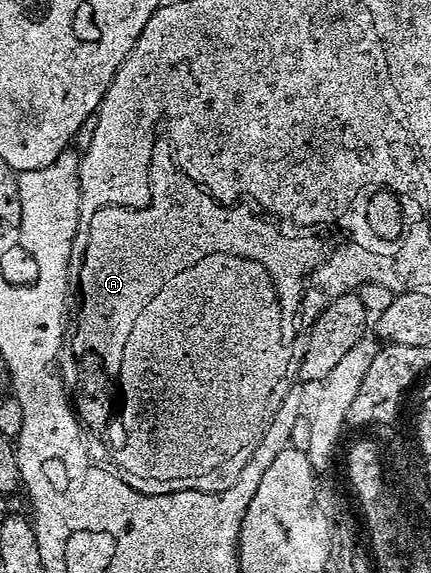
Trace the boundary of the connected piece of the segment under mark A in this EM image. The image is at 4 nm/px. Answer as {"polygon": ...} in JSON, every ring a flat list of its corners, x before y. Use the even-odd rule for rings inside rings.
{"polygon":[[158,152,153,170,152,197,148,206,141,210,104,206,93,218,87,219,88,239,84,242,84,259,80,262,78,293,78,300,84,303,84,311,77,304,67,307,68,325,64,329,63,344,58,355,58,369,61,382,70,391,93,461,110,462,108,464,113,467,121,466,116,468,125,475,133,474,148,482,173,482,173,487,201,490,207,494,217,494,230,488,234,480,242,476,242,468,246,468,250,456,254,456,254,448,258,448,270,420,274,420,278,404,282,404,288,395,284,390,284,370,288,370,288,342,292,342,292,309,300,306,306,275,314,266,314,261,308,255,306,239,283,234,276,227,279,225,275,221,266,220,263,213,247,208,252,209,244,204,215,202,201,186,194,185,183,171,170,164,164,153],[106,361,110,372,118,379,123,398,122,410,110,410,110,392,106,392]]}

